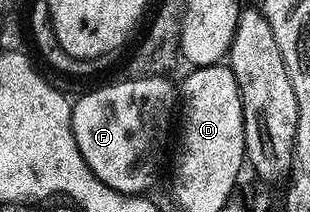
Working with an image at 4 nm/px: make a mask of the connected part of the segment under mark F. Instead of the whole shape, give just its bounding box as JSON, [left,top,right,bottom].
[71,76,177,194]

